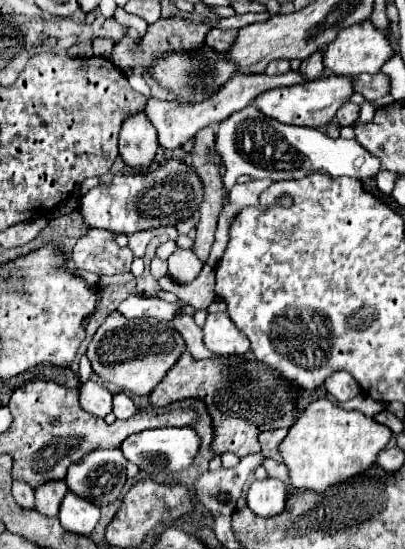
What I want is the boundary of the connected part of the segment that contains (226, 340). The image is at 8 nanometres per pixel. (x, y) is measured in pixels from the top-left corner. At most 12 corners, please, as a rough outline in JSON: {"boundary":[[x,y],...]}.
{"boundary":[[209,313],[205,345],[215,355],[245,355],[247,337],[227,313]]}

